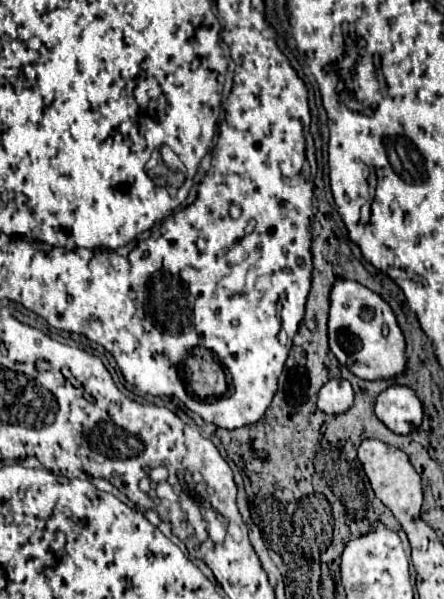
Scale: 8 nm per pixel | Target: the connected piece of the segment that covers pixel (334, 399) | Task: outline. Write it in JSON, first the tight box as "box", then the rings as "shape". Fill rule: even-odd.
{"box":[317,378,355,414],"shape":[[[337,378],[323,384],[317,396],[317,408],[325,414],[343,414],[353,406],[355,392],[349,380]]]}

